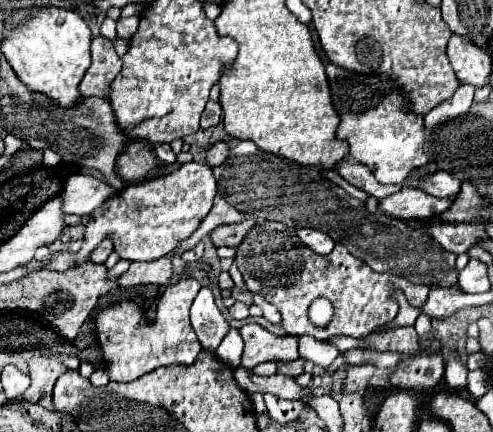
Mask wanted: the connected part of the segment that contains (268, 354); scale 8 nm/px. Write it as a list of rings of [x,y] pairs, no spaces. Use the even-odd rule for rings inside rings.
[[[258,323],[240,327],[240,335],[244,339],[244,355],[240,363],[242,367],[252,369],[264,361],[292,361],[298,357],[298,337],[278,337]]]

